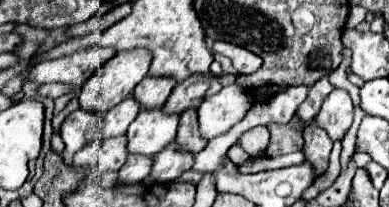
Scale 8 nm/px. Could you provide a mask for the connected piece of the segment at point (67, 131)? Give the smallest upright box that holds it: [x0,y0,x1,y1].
[61,109,99,157]

